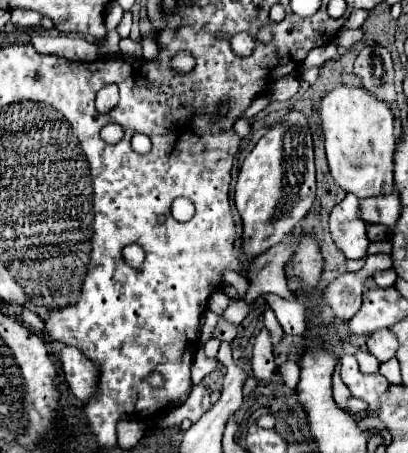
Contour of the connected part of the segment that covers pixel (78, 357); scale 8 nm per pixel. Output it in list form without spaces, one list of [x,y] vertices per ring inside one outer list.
[[[63,347],[61,365],[65,373],[65,381],[69,383],[73,395],[87,403],[91,391],[95,391],[95,383],[99,383],[99,365],[91,363],[79,349]]]

